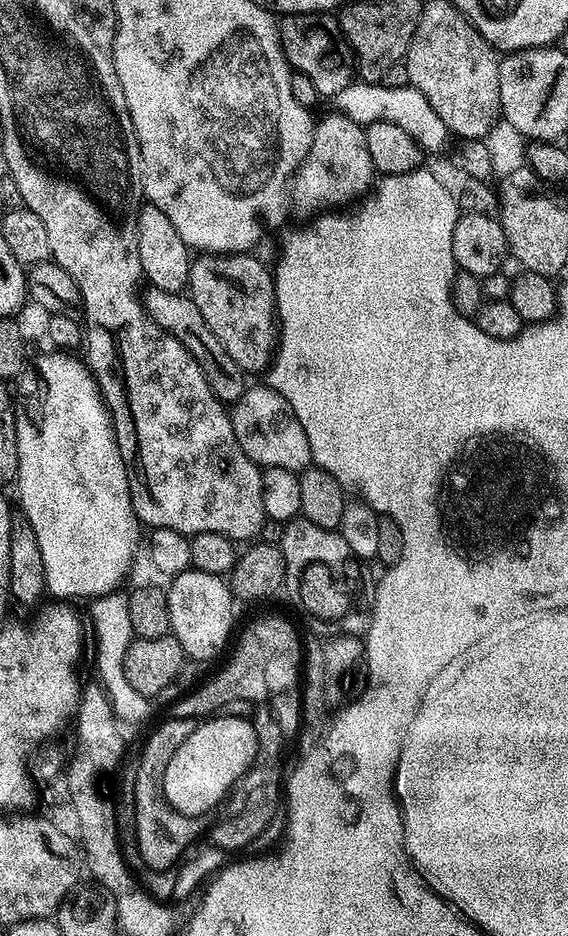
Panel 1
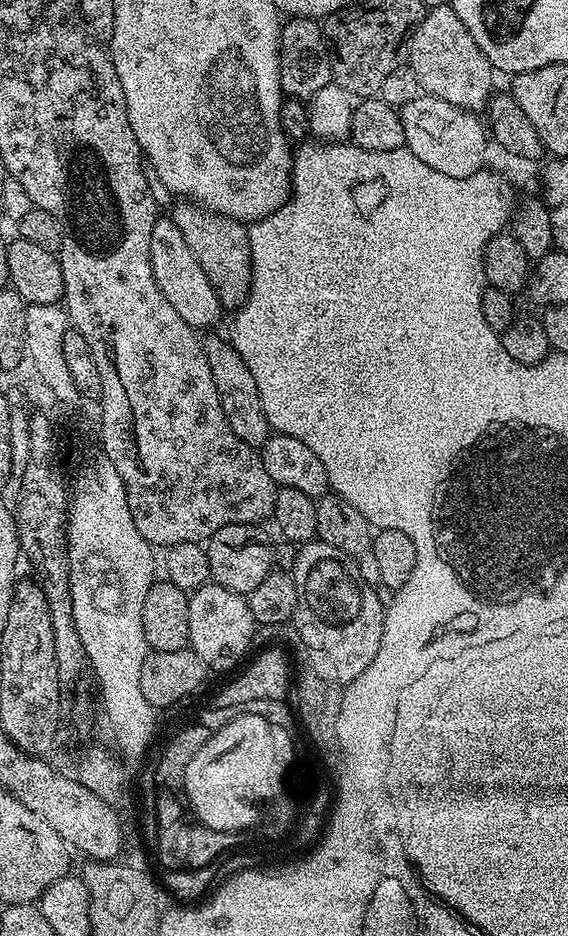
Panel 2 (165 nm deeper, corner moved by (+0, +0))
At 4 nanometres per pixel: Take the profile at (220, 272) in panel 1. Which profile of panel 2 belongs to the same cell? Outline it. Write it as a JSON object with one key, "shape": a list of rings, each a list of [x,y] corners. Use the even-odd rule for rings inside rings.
{"shape":[[[191,202],[177,204],[180,205],[170,212],[170,219],[176,223],[178,230],[182,230],[182,238],[186,238],[190,254],[198,258],[198,266],[202,266],[210,286],[214,286],[220,299],[221,309],[240,308],[246,302],[252,285],[252,255],[248,228],[241,221],[231,220],[229,216],[220,216],[198,204]]]}

